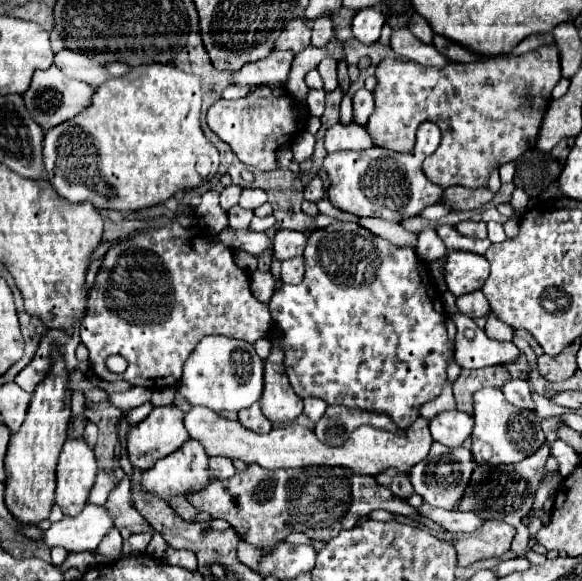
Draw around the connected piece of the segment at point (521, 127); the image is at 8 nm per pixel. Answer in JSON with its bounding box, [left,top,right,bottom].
[367,45,561,189]

